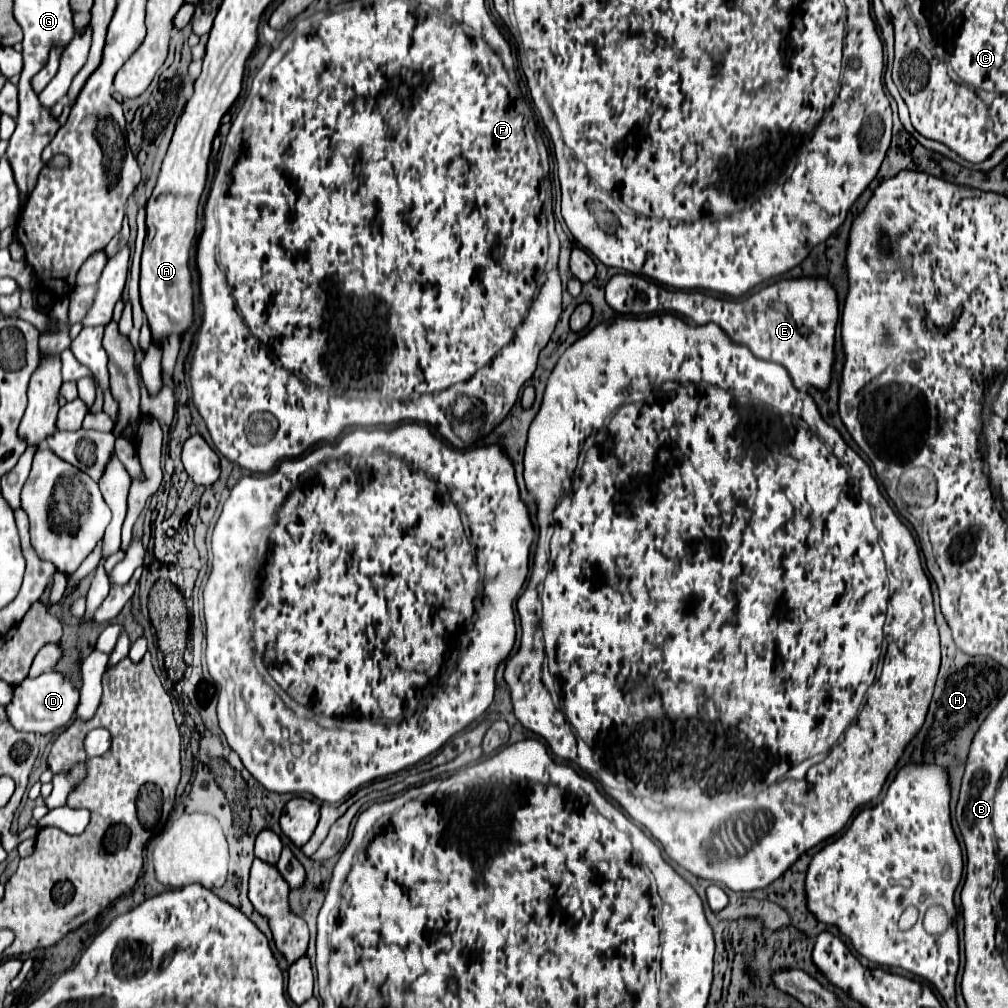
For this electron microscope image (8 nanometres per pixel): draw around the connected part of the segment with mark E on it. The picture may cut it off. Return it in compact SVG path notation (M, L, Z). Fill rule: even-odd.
M613 275L605 287L605 299L617 313L649 315L675 311L697 325L717 323L735 343L747 345L757 359L781 363L797 389L805 385L829 387L839 311L837 295L825 279L783 279L747 299L719 299L699 291L667 289L637 275Z

